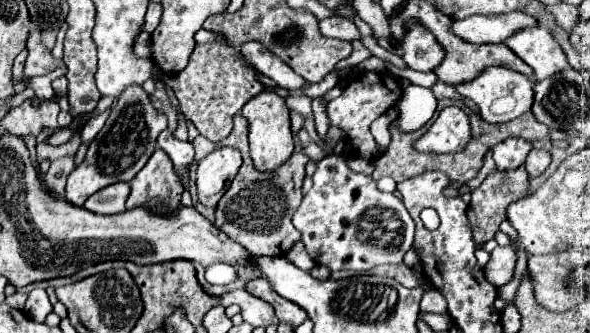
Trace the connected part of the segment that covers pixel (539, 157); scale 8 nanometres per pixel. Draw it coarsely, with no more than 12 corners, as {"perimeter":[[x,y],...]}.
{"perimeter":[[532,148],[526,158],[526,172],[540,176],[550,164],[548,150]]}

